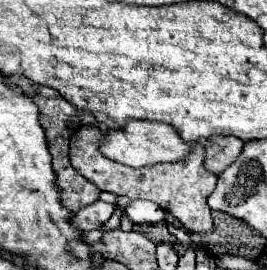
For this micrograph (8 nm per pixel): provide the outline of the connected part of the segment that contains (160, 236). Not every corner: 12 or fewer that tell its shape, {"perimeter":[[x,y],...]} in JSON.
{"perimeter":[[167,224],[135,226],[147,238],[157,242],[175,242]]}

